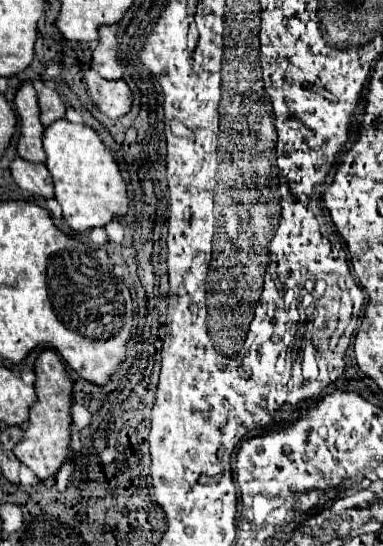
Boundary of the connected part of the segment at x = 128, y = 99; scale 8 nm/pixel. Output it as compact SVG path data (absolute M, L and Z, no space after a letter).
M86 71L86 85L94 103L106 117L120 119L132 109L132 91L126 81L108 81L96 71Z

